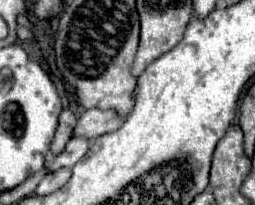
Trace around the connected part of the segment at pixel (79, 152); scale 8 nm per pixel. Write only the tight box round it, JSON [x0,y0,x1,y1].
[44,138,90,172]

